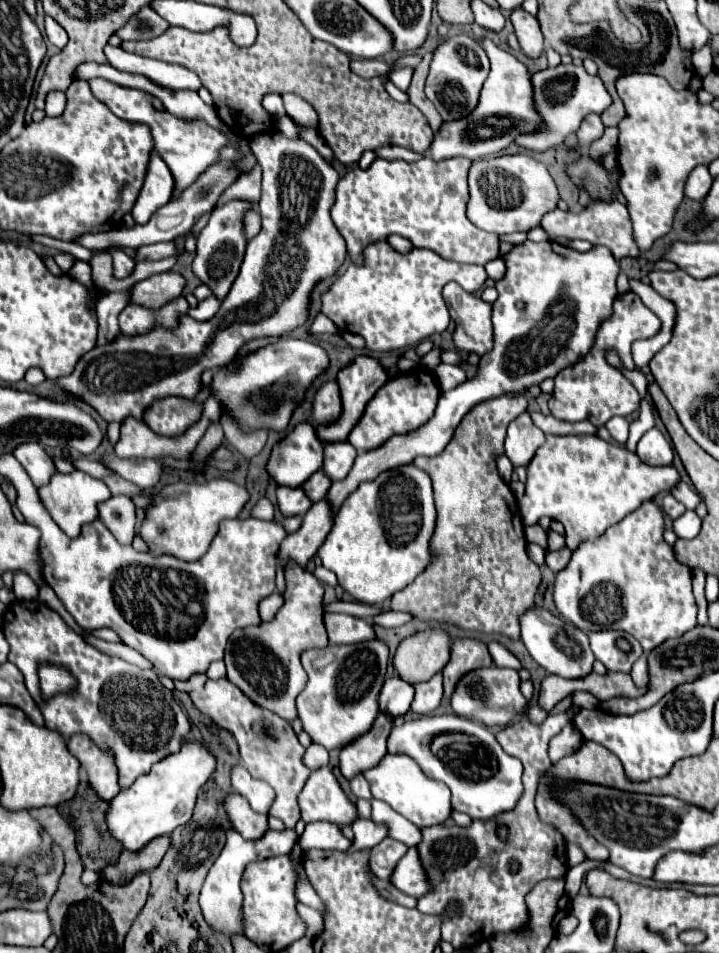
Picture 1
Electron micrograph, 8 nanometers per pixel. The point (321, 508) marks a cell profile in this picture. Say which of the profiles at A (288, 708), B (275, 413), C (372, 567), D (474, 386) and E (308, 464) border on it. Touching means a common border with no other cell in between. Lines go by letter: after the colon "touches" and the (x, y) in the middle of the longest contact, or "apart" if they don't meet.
A: touches (295, 561)
B: apart
C: touches (327, 534)
D: touches (330, 505)
E: apart

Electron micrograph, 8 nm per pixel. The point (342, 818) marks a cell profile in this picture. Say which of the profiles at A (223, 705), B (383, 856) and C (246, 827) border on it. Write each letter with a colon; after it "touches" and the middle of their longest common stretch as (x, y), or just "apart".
A: touches (300, 793)
B: apart
C: apart

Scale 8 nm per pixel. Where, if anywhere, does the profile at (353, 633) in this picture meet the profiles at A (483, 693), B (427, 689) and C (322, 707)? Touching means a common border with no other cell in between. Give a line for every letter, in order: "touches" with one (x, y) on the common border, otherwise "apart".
A: apart
B: apart
C: touches (351, 643)

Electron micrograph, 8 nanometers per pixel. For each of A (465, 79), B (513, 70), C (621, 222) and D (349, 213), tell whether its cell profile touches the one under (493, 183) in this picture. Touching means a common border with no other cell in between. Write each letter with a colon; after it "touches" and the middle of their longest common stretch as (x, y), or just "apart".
A: apart
B: touches (481, 159)
C: touches (546, 213)
D: touches (467, 202)

